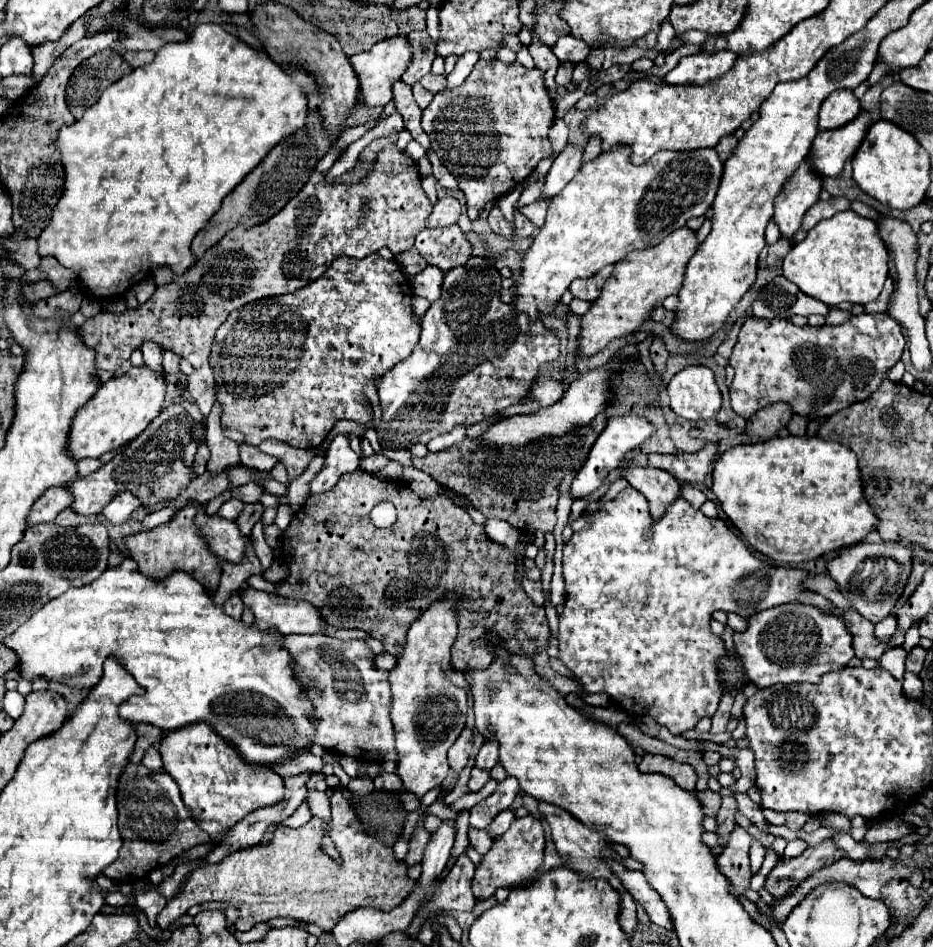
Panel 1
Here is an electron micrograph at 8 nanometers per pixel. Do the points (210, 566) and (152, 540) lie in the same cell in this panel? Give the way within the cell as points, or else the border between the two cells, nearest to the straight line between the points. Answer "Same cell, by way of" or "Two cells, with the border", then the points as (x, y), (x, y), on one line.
Same cell, by way of (182, 532)

